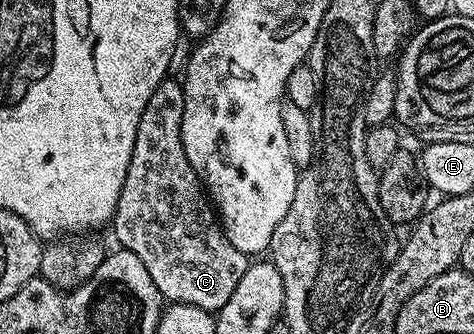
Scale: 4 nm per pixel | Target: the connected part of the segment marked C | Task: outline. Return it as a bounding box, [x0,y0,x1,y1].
[111,78,251,314]

